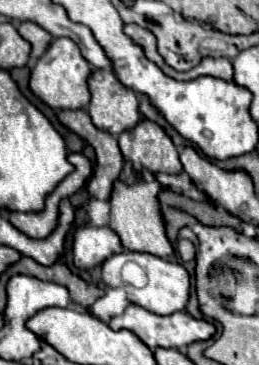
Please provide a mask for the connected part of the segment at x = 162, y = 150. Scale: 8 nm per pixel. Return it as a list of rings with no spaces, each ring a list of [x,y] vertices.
[[[141,120],[133,130],[123,132],[119,136],[119,148],[123,158],[135,164],[135,170],[145,168],[153,174],[183,172],[175,144],[167,136],[167,132],[151,120]]]

